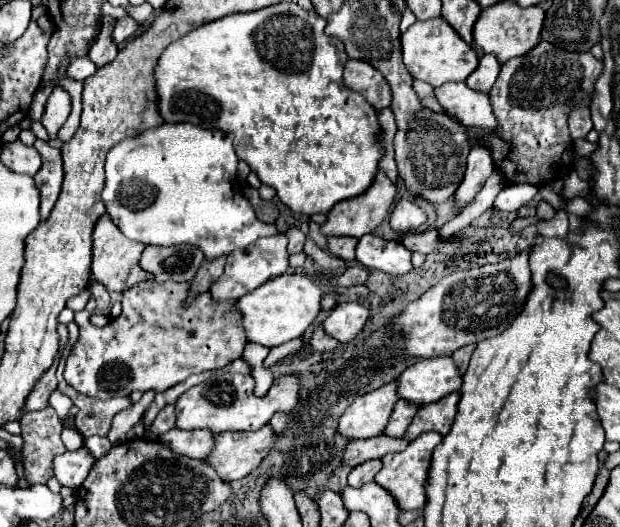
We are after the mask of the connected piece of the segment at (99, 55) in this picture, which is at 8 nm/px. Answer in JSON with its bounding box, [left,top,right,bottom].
[88,16,118,66]

